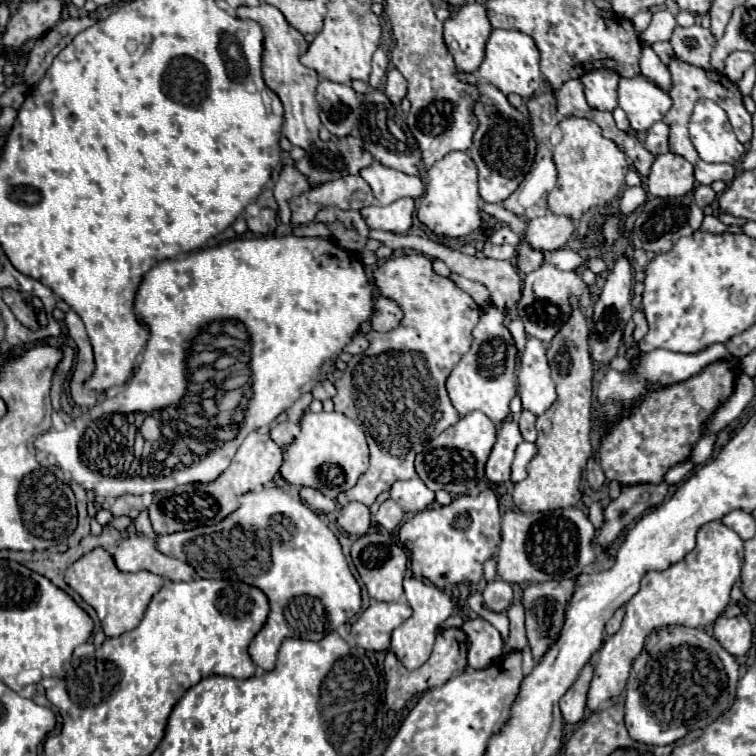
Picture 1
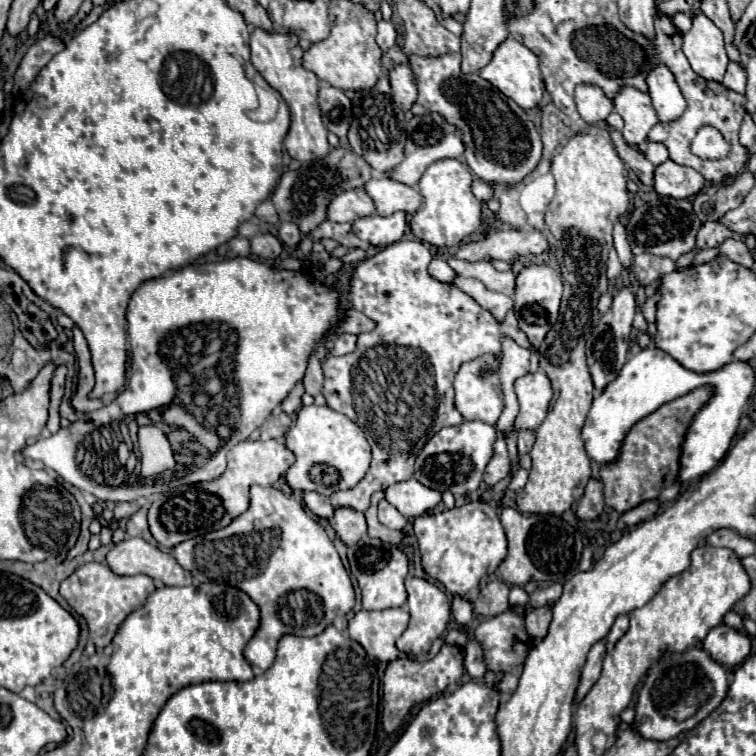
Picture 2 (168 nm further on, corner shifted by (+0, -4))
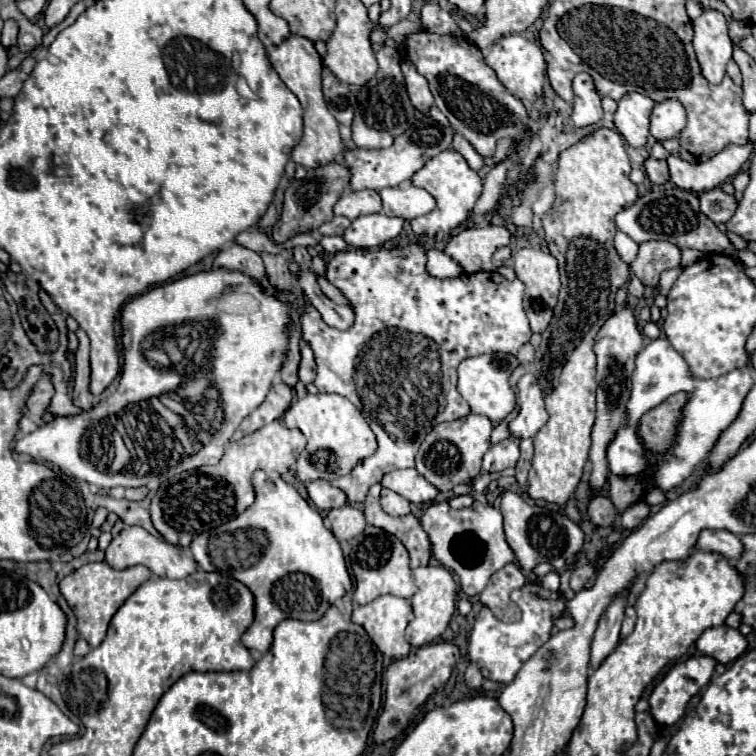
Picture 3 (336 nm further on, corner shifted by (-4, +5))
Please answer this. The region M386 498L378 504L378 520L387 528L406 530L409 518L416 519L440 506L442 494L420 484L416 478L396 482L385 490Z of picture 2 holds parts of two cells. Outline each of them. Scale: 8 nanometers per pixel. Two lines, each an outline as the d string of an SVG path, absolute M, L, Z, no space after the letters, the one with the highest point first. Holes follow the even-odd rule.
M416 478L396 482L385 490L386 500L395 506L406 519L422 516L424 513L436 510L440 506L442 494L420 484Z
M383 499L378 504L377 517L381 524L384 524L384 526L390 529L406 530L409 525L406 517L386 499Z

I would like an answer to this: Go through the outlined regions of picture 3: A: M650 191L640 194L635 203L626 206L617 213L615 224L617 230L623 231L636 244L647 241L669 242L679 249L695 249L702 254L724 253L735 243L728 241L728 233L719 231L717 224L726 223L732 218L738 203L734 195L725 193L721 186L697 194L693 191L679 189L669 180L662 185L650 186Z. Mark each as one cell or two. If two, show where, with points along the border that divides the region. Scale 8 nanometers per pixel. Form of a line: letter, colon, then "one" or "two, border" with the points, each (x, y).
A: two, border (697, 194), (699, 208), (716, 224)

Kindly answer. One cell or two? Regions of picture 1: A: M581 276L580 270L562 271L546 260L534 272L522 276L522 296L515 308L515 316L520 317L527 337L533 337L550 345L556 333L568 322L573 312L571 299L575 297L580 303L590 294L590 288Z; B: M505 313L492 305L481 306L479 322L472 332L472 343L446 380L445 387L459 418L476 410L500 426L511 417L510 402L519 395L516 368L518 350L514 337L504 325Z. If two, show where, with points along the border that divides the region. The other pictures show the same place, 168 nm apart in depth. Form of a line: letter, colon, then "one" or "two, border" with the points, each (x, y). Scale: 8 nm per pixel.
A: one
B: one

